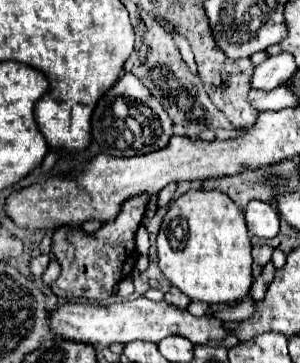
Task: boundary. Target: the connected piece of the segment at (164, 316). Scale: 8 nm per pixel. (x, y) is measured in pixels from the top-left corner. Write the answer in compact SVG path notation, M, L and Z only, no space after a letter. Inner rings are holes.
M144 296L136 300L124 300L124 302L114 302L108 306L96 304L96 302L70 302L66 306L60 306L52 316L50 316L50 328L56 334L62 334L68 340L76 342L88 342L94 346L108 346L112 342L134 342L134 340L146 340L146 342L160 342L166 336L178 334L188 338L194 344L206 344L206 342L216 342L224 340L232 332L224 328L224 322L220 322L216 316L192 316L188 310L180 310L176 306L170 306L168 302L152 302Z

